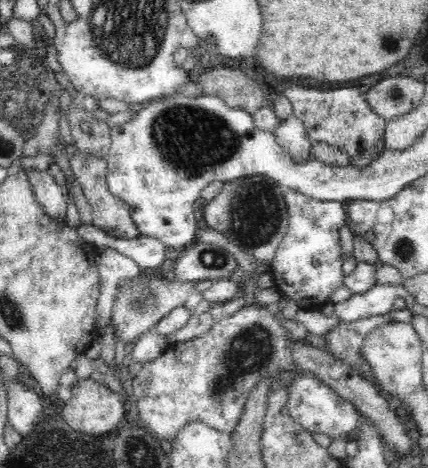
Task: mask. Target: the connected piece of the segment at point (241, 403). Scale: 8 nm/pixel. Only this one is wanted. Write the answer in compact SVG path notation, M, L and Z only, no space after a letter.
M264 305L242 307L229 317L214 322L205 334L182 341L153 362L143 363L143 368L133 377L132 388L137 398L138 424L147 428L153 436L166 443L173 442L191 422L200 422L209 428L230 436L240 421L241 413L249 398L250 390L262 378L290 364L289 333L281 322L267 311Z

